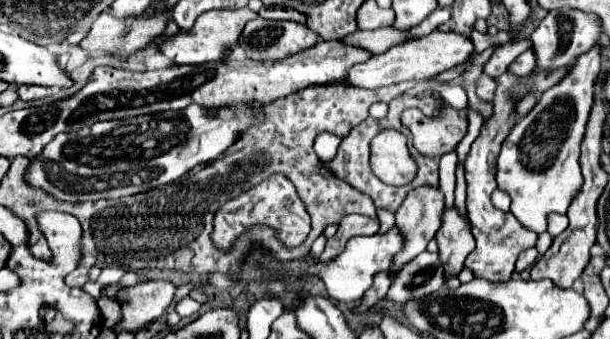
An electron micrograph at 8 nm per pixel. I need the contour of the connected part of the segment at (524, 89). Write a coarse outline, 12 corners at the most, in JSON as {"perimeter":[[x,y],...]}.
{"perimeter":[[568,68],[496,80],[494,114],[464,166],[476,278],[510,280],[536,234],[492,206],[494,162],[516,124],[512,94],[544,92]]}

